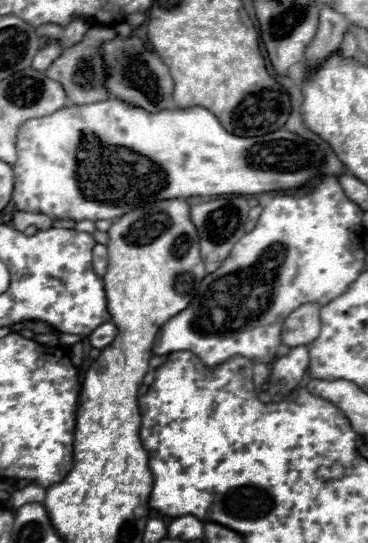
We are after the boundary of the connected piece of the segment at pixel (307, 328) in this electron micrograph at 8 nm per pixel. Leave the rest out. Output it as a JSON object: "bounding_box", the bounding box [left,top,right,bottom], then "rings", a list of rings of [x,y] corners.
{"bounding_box":[283,302,321,346],"rings":[[[307,302],[301,304],[297,310],[293,310],[285,322],[299,322],[299,324],[289,324],[289,328],[283,332],[283,344],[301,346],[315,340],[315,336],[319,336],[321,330],[319,308],[321,308],[319,304]]]}

